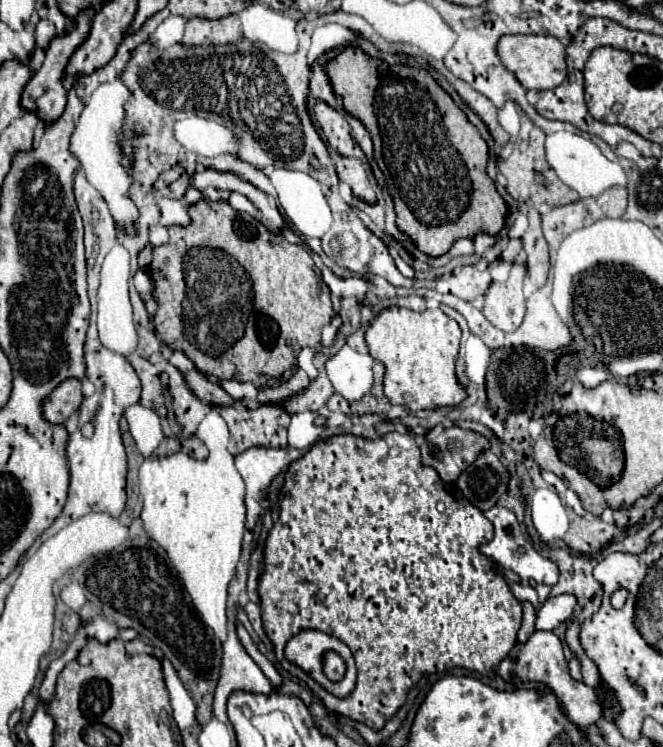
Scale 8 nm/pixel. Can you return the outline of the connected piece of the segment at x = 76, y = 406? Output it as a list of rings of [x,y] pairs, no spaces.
[[[74,377],[64,379],[42,401],[42,417],[52,425],[64,425],[74,413],[80,411],[82,401],[84,401],[82,381]]]

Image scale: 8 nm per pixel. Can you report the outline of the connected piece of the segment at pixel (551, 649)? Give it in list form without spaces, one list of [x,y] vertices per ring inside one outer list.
[[[534,631],[534,635],[530,635],[526,643],[516,643],[512,651],[500,661],[498,673],[502,675],[504,681],[516,683],[516,685],[528,683],[528,681],[544,683],[546,687],[550,687],[550,691],[558,695],[558,699],[562,699],[562,707],[566,715],[570,715],[570,719],[574,719],[574,723],[582,727],[596,725],[596,721],[600,719],[600,705],[598,705],[594,689],[582,681],[572,679],[568,661],[564,659],[562,641],[552,631]]]

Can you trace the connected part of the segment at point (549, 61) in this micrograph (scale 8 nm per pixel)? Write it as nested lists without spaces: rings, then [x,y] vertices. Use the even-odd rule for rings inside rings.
[[[504,35],[498,41],[498,55],[502,55],[502,63],[510,67],[526,89],[554,89],[568,75],[566,47],[552,35]]]

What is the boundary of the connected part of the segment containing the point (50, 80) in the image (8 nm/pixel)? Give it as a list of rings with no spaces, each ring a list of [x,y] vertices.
[[[82,9],[76,17],[74,17],[74,27],[70,31],[64,31],[62,35],[56,35],[46,51],[46,59],[40,67],[40,71],[28,81],[28,85],[24,87],[22,93],[22,107],[36,111],[38,117],[42,117],[46,123],[50,123],[50,119],[58,119],[58,115],[62,113],[62,107],[66,107],[66,89],[64,89],[64,75],[66,75],[66,67],[70,63],[72,53],[76,51],[76,47],[82,43],[82,39],[86,39],[86,31],[90,31],[90,13],[92,9]]]

